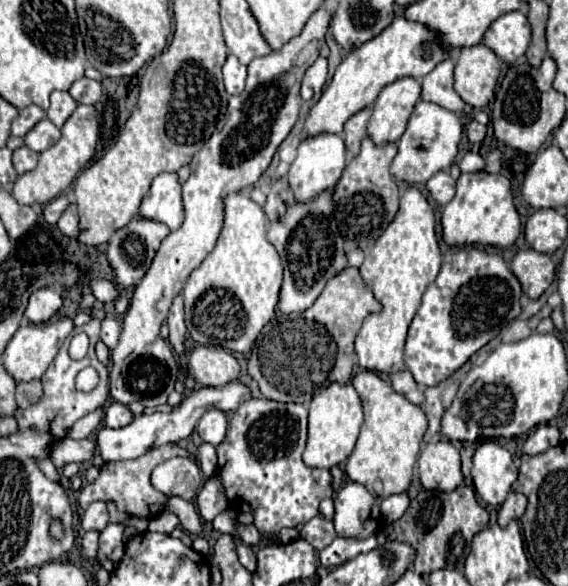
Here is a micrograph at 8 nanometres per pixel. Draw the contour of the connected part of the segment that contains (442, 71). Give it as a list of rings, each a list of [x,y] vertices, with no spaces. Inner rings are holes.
[[[453,59],[441,61],[429,75],[423,77],[421,99],[437,103],[453,113],[465,115],[465,103],[453,91]]]

